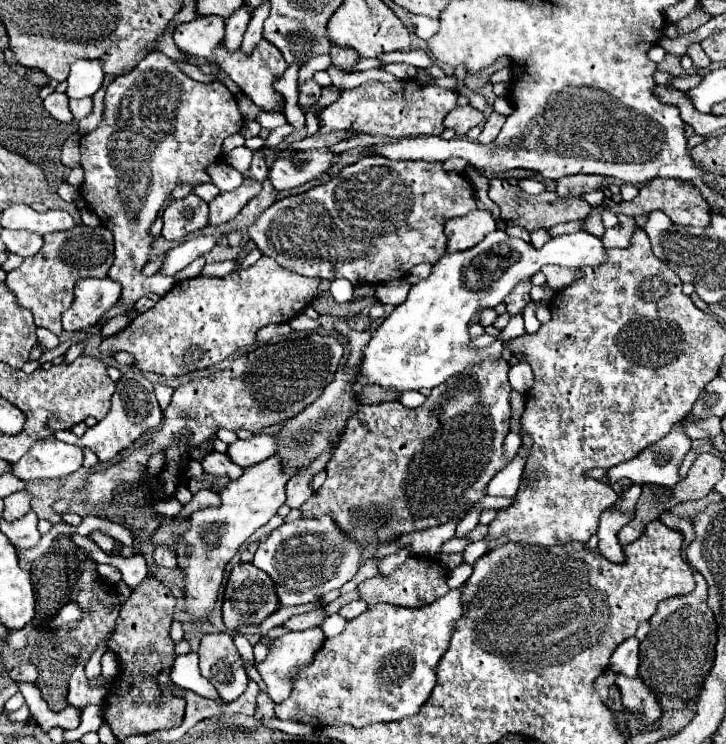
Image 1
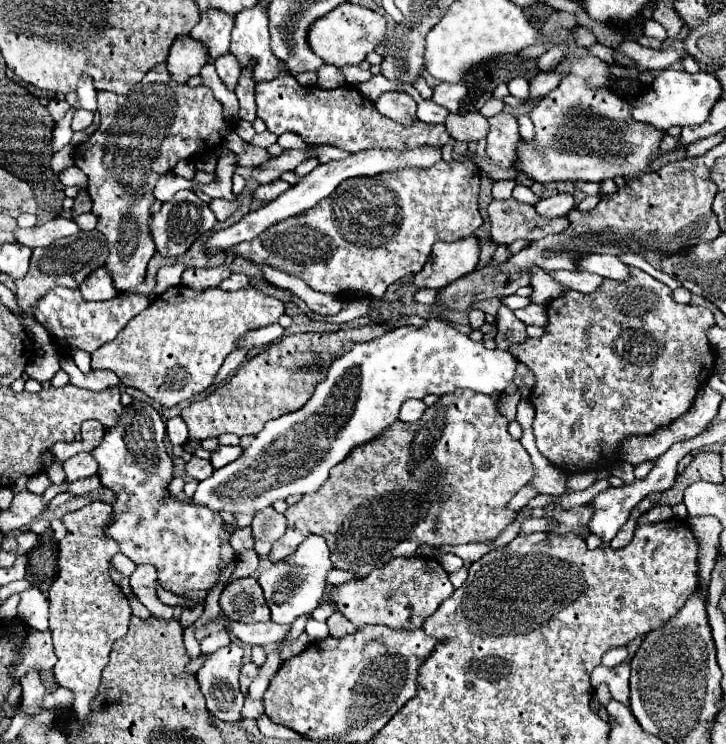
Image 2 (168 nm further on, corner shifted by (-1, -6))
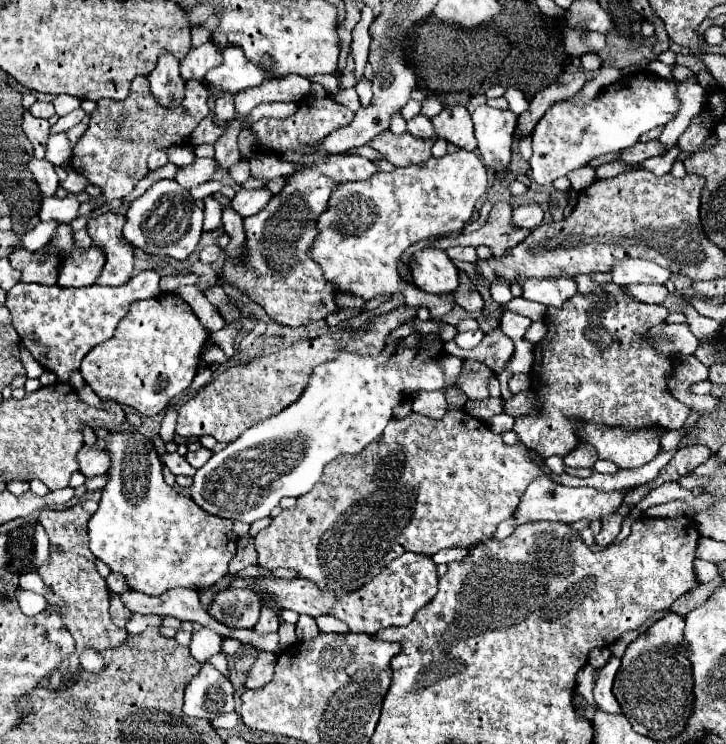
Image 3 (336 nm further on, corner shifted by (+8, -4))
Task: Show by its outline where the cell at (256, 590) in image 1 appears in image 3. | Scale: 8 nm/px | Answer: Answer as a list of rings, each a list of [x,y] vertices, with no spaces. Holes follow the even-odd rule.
[[[229,587],[219,591],[211,603],[209,613],[227,627],[249,629],[259,621],[261,599],[249,587]]]

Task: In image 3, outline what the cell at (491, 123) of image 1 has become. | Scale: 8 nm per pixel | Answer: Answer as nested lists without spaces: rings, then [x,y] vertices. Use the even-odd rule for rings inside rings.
[[[481,105],[473,113],[475,137],[479,143],[479,155],[483,163],[491,169],[507,169],[511,163],[513,131],[517,125],[517,115],[509,109],[493,109]]]

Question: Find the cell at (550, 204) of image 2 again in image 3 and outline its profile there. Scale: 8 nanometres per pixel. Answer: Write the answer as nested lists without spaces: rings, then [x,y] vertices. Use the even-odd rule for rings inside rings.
[[[527,203],[527,205],[519,205],[513,211],[513,225],[517,227],[527,227],[527,229],[535,229],[543,223],[543,209],[539,203]]]

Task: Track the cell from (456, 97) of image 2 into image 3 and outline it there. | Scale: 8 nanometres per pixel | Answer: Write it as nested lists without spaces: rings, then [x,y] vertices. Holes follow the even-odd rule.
[[[431,95],[431,97],[427,97],[427,99],[423,101],[421,113],[423,113],[423,115],[427,115],[427,117],[435,117],[435,115],[437,115],[441,109],[443,109],[441,101],[439,101],[435,95]]]

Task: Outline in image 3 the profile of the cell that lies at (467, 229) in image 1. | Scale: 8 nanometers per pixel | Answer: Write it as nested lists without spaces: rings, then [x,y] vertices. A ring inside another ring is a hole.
[[[425,247],[411,255],[411,273],[419,289],[427,293],[453,293],[459,287],[459,269],[443,249]]]

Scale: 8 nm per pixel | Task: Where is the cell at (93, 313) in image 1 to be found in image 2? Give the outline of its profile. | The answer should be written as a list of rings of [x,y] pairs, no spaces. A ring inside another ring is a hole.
[[[98,267],[96,271],[92,271],[82,283],[80,283],[80,293],[84,299],[96,299],[96,301],[104,301],[104,299],[112,299],[116,295],[116,287],[112,283],[112,277],[108,273],[106,267]]]

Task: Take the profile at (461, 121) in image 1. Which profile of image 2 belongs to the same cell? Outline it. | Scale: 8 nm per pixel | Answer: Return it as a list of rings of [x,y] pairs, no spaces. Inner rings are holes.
[[[478,111],[450,113],[444,121],[444,127],[452,135],[452,139],[462,141],[462,143],[482,141],[488,135],[488,121]]]

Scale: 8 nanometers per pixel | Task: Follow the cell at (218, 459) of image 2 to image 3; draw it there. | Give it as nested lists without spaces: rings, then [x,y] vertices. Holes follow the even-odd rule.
[[[201,447],[201,449],[199,449],[199,451],[195,451],[195,453],[187,453],[187,455],[185,455],[185,459],[187,459],[187,461],[191,461],[191,465],[193,465],[195,469],[201,469],[201,467],[211,459],[211,455],[213,455],[213,451],[211,451],[211,449]]]

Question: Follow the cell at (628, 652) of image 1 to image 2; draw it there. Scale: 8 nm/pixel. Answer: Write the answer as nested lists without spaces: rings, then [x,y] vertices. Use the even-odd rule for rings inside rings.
[[[622,663],[614,669],[606,669],[606,667],[600,667],[600,679],[608,683],[608,689],[610,689],[610,695],[612,699],[620,701],[620,703],[626,703],[628,705],[628,679],[630,679],[630,665]]]

